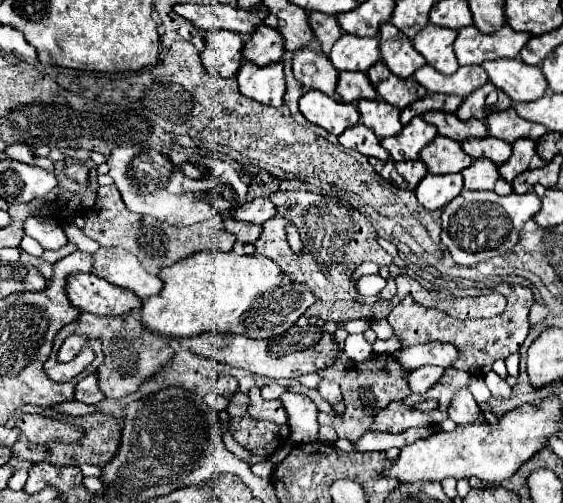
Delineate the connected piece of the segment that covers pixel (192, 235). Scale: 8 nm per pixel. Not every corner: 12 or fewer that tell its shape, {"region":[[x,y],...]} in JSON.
{"region":[[98,188],[82,230],[138,256],[150,274],[236,238],[218,214],[168,226]]}

